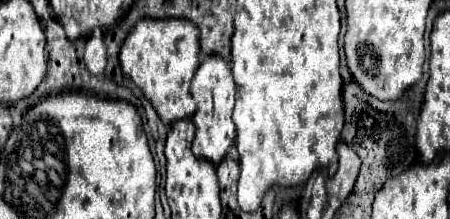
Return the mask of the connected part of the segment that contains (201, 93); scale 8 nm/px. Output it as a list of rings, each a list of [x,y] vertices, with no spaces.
[[[216,53],[204,57],[204,61],[200,63],[200,67],[196,69],[194,79],[192,79],[190,91],[192,91],[192,97],[196,101],[196,113],[192,117],[192,121],[196,125],[192,153],[208,159],[214,165],[218,165],[222,161],[222,157],[228,153],[228,147],[236,139],[236,125],[232,121],[232,109],[234,109],[238,89],[234,87],[232,79],[234,77],[232,77],[232,69],[230,69],[228,61]]]

